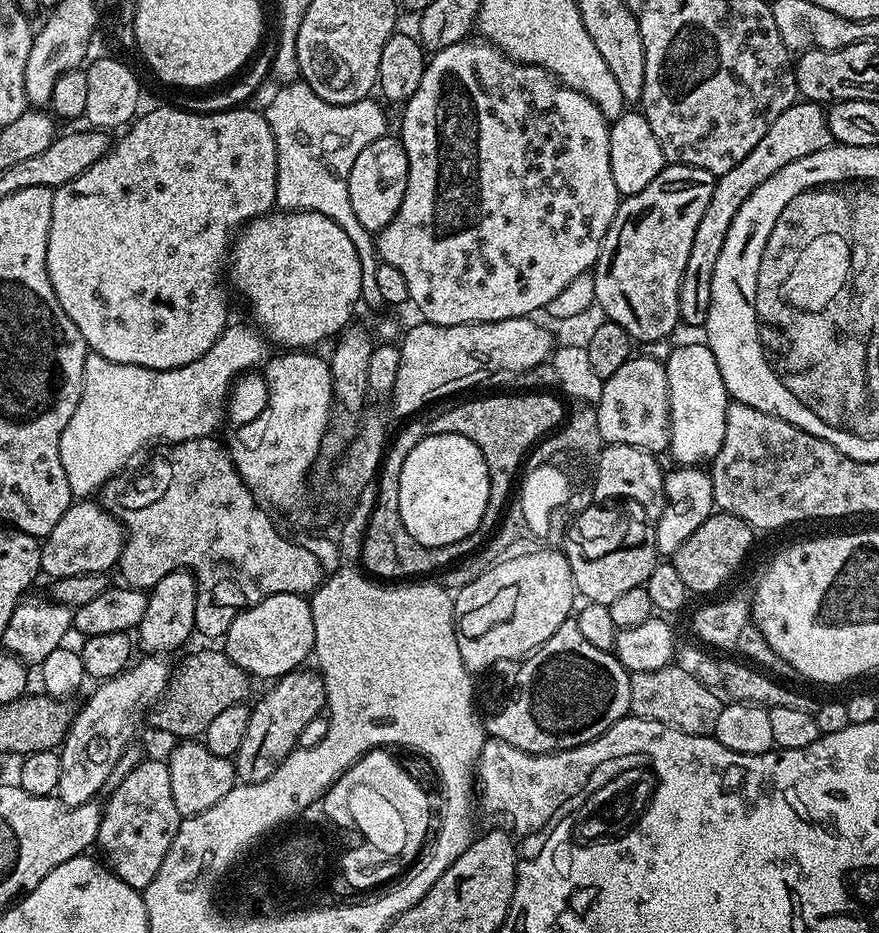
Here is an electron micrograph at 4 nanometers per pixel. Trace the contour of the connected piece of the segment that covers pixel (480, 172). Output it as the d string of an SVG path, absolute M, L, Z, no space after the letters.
M469 38L462 44L446 46L446 50L431 53L424 65L422 82L418 90L403 105L404 117L400 120L398 135L404 143L408 159L406 194L398 214L375 237L376 254L383 263L395 266L410 286L408 299L411 307L420 311L419 319L438 326L462 326L463 324L493 324L515 316L531 317L532 312L547 309L548 303L578 274L592 272L602 250L606 230L614 222L614 214L621 202L618 186L614 186L614 174L610 174L610 122L594 106L586 94L561 84L557 77L533 64L520 64L511 60L493 44Z

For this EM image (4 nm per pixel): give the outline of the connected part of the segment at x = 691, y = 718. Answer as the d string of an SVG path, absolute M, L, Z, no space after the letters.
M675 666L631 673L630 712L645 722L665 724L695 736L713 735L718 726L718 714L722 701L712 693L694 674Z

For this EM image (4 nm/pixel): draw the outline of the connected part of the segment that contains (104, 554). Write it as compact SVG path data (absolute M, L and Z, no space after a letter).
M88 498L77 499L58 518L58 526L43 537L40 545L40 570L46 577L56 580L70 578L74 574L108 574L119 565L124 549L124 527L99 503Z

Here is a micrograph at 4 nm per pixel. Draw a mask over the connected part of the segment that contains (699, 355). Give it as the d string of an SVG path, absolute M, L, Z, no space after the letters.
M677 343L663 365L668 379L667 451L672 452L675 463L680 466L700 466L710 462L722 446L726 432L726 410L730 403L718 362L714 362L714 354L707 343Z

